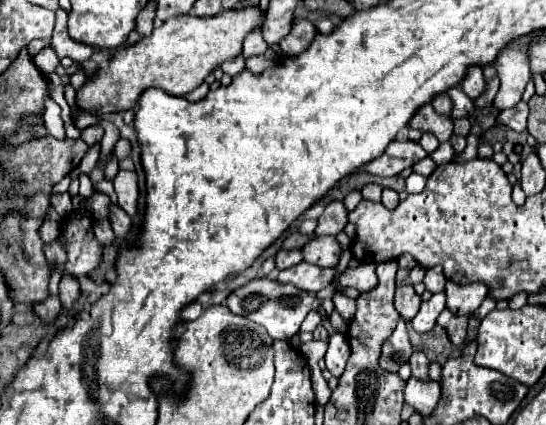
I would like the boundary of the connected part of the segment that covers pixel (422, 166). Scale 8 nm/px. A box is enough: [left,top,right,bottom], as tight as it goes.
[412,157,436,177]

